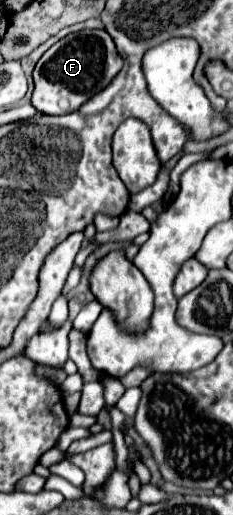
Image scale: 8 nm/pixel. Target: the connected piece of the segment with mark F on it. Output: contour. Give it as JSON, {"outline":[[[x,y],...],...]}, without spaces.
{"outline":[[[81,30],[69,34],[53,44],[37,62],[33,70],[35,90],[31,104],[41,114],[69,114],[75,112],[89,98],[105,90],[109,82],[119,74],[123,58],[117,52],[117,46],[105,30]]]}

